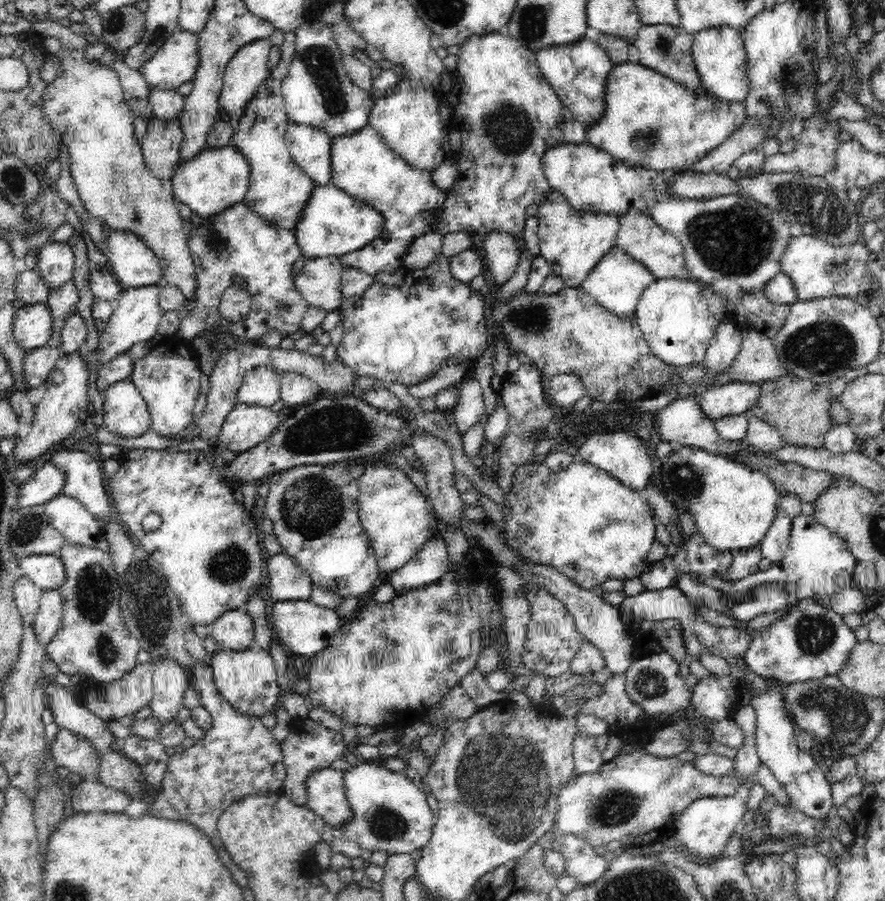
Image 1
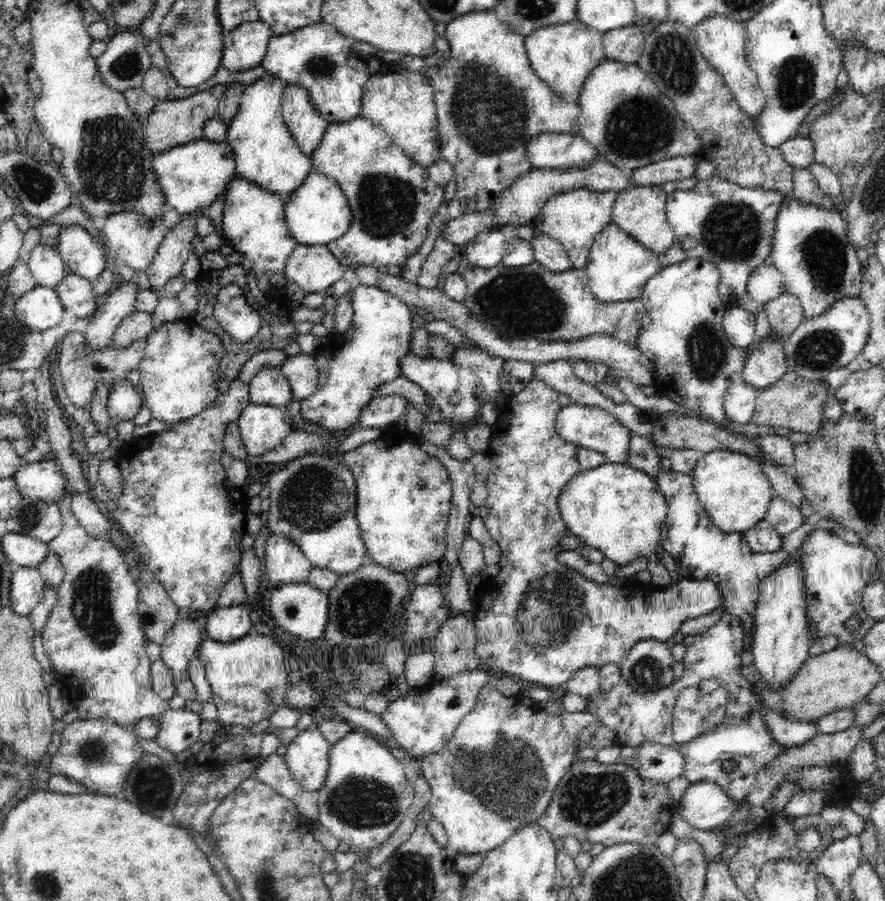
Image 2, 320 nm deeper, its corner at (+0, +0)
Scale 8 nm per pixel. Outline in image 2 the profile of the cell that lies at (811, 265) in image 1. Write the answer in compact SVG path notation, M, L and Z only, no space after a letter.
M790 195L785 196L775 216L770 256L767 256L766 260L784 275L788 292L797 296L802 303L805 318L816 318L837 300L844 297L859 297L862 292L863 266L856 257L856 248L850 244L842 209L824 209L802 203Z

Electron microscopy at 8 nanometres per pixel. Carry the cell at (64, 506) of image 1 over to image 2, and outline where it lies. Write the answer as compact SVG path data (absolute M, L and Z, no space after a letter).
M47 456L43 459L33 461L28 460L28 464L22 465L15 470L13 474L16 486L22 497L32 500L42 500L43 502L54 502L62 506L69 503L72 494L66 488L66 479L62 473L62 469L56 464L56 460Z

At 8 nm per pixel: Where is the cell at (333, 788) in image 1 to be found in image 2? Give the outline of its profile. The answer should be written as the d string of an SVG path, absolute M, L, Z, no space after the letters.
M304 729L286 746L283 758L292 778L304 789L316 791L322 788L329 767L331 744L319 729Z

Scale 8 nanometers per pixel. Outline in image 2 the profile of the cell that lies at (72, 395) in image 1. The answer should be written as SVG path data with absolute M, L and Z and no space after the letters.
M118 281L117 288L102 298L84 331L86 345L93 352L98 352L111 342L120 322L134 312L134 302L139 292L138 285L131 281Z

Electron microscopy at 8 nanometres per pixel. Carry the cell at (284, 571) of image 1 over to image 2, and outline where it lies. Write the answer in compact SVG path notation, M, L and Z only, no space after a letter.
M274 531L269 534L265 546L264 566L270 582L278 586L306 581L313 566L302 553L302 549L290 540L290 537Z

